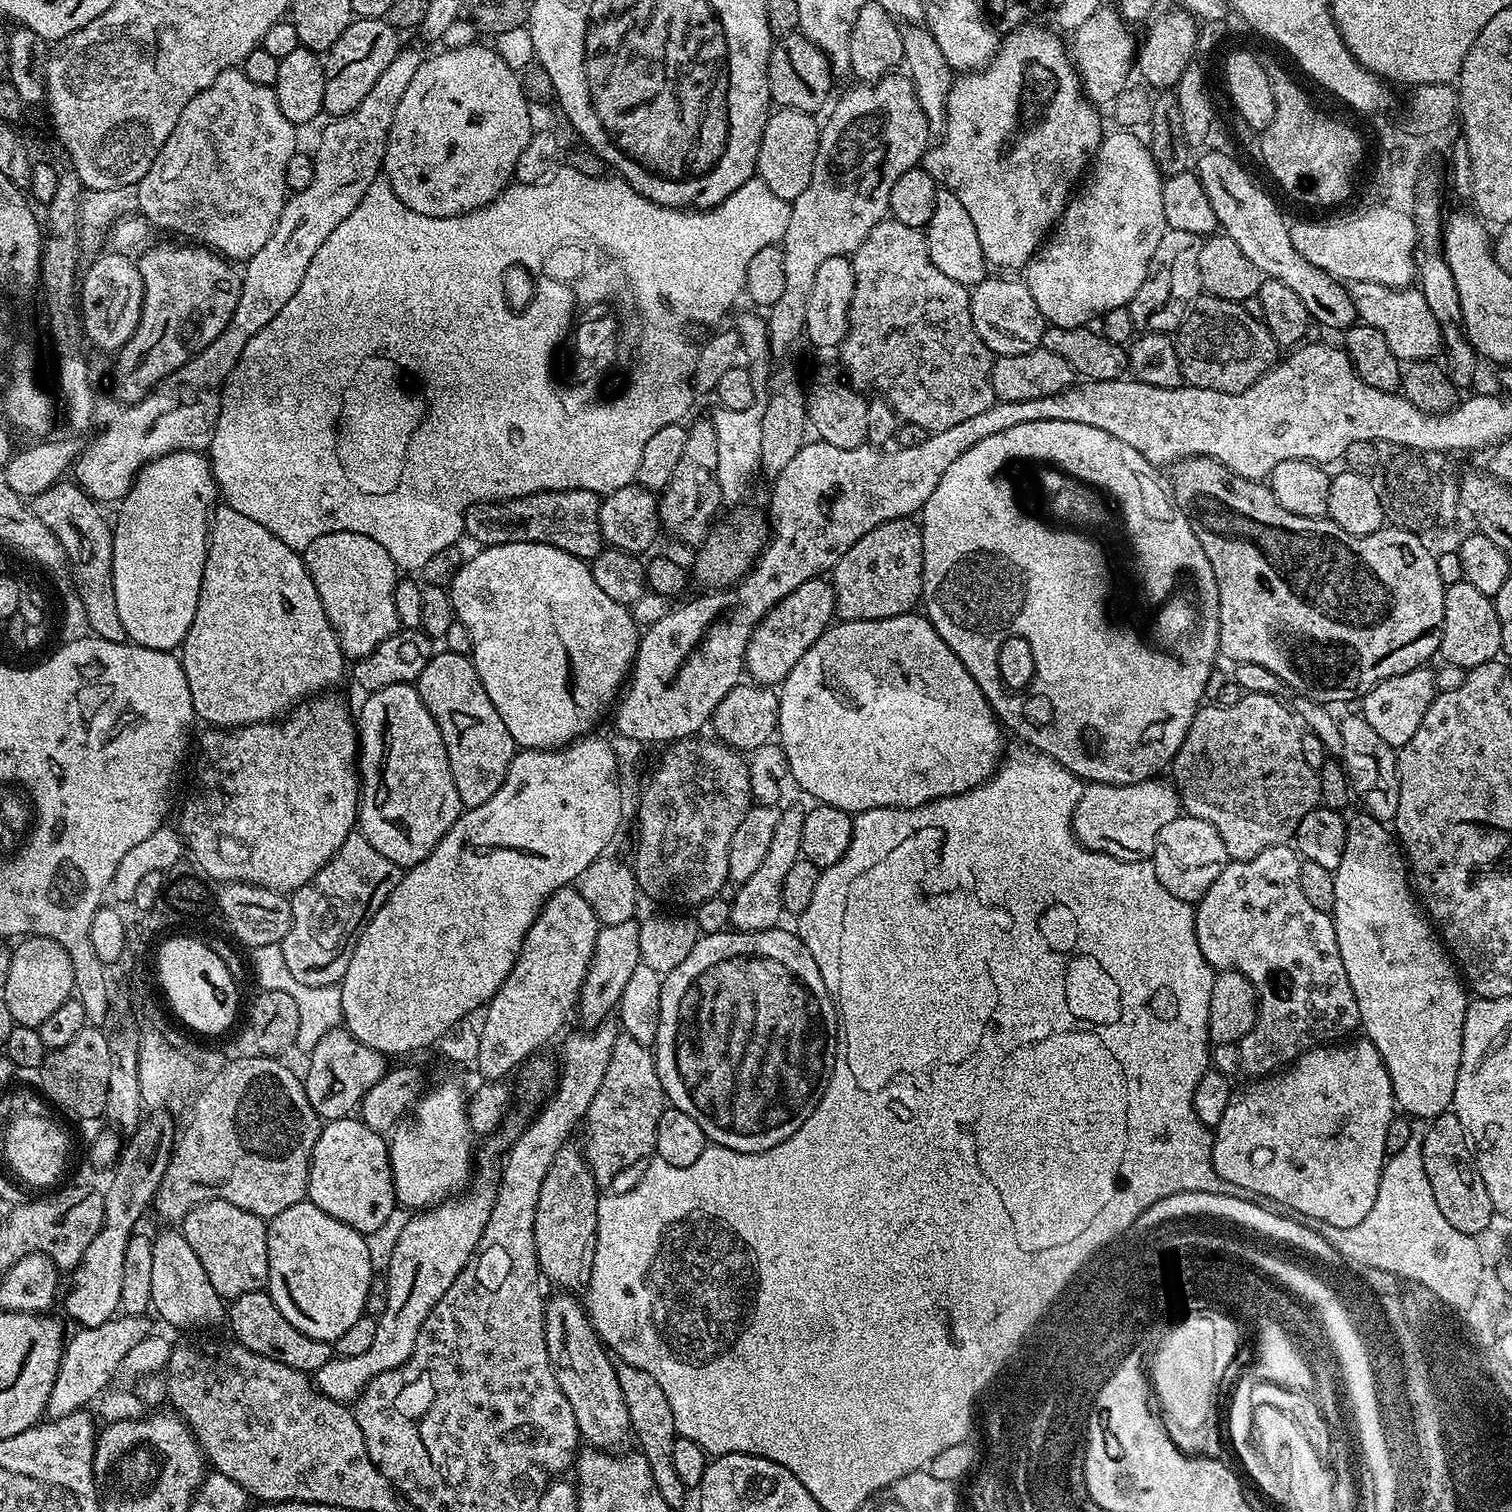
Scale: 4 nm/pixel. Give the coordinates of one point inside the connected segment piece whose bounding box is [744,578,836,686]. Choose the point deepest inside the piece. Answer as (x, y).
(793, 625)

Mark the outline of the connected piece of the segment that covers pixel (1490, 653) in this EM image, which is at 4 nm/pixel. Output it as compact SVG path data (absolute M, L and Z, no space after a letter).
M1468 580L1447 585L1444 589L1444 617L1440 627L1439 659L1446 664L1462 666L1466 670L1474 666L1482 666L1486 662L1497 659L1501 655L1502 630L1498 626L1498 614L1493 597L1482 594L1482 590L1470 586Z

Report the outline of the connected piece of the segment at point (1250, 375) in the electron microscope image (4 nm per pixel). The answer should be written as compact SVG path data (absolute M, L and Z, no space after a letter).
M1201 294L1192 301L1172 342L1182 366L1184 384L1193 388L1241 392L1262 378L1277 363L1278 346L1260 318L1250 318L1243 303Z

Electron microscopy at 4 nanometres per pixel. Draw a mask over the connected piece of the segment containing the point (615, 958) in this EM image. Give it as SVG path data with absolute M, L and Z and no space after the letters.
M635 919L619 922L617 925L603 925L594 942L593 956L586 970L585 980L581 984L578 1001L581 1025L595 1026L605 1023L608 1016L617 1011L622 990L626 990L626 982L634 974L640 963L638 950L638 934L640 925Z

